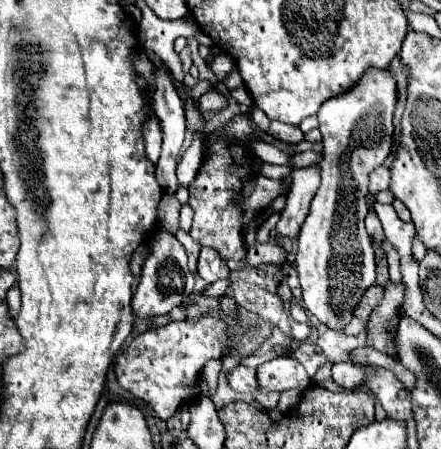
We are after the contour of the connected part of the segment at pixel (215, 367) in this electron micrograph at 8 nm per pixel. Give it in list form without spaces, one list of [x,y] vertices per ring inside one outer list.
[[[209,361],[203,369],[203,379],[209,387],[209,397],[213,397],[213,393],[217,391],[217,377],[219,377],[219,371],[221,371],[221,361]]]

